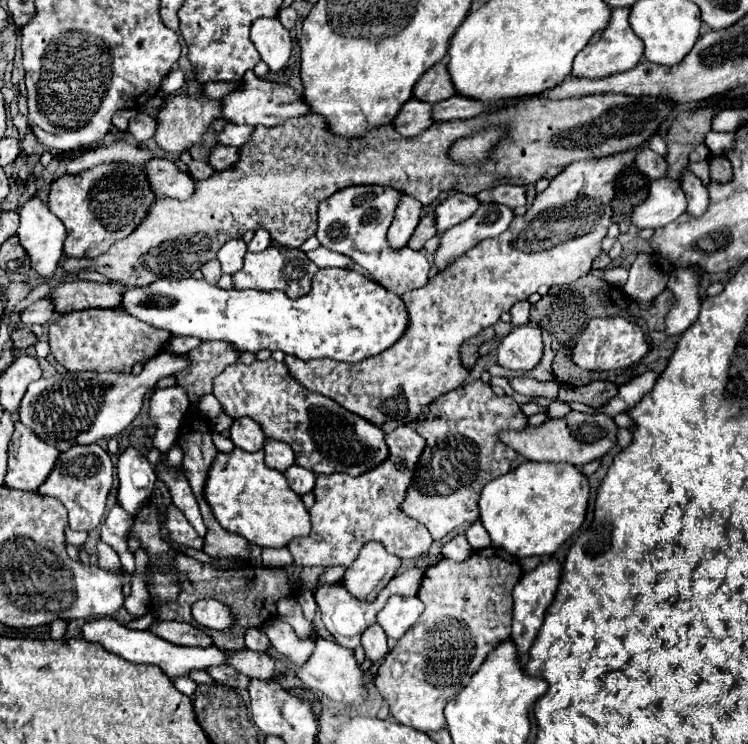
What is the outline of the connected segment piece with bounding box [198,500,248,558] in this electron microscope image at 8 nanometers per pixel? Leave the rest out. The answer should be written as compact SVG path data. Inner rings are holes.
M198 500L200 504L200 512L204 516L204 524L208 528L208 536L204 542L204 552L214 556L214 558L248 558L248 542L242 536L224 532L216 520L212 520L212 512L208 512L208 504L204 504L204 500Z

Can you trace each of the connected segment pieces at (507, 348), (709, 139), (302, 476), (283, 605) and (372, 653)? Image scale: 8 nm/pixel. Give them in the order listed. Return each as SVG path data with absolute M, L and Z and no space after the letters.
M520 326L514 328L498 346L496 362L508 370L530 372L534 370L544 356L542 330L538 326Z
M708 132L704 144L710 148L712 156L722 156L724 148L728 148L728 144L732 144L732 134L726 134L726 132Z
M298 464L290 466L290 468L284 472L284 476L286 476L290 488L292 488L298 496L308 494L308 492L312 492L312 488L314 488L316 474L314 474L314 472L308 472L306 468L300 468Z
M294 596L278 600L277 614L285 621L289 621L298 636L310 636L312 634L312 628L308 624L308 620L302 616L302 608Z
M372 624L370 628L366 628L366 632L362 634L362 648L366 650L366 658L370 658L374 662L380 660L388 652L386 640L388 640L388 636L380 624Z

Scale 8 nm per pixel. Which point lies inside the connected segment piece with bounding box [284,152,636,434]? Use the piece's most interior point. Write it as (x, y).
(555, 242)

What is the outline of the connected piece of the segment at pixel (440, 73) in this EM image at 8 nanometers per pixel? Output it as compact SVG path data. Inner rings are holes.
M434 64L414 86L414 98L426 104L438 104L440 100L446 100L454 94L456 92L448 80L444 64Z

